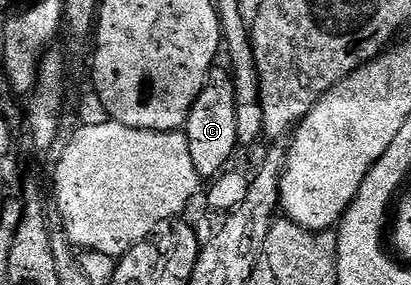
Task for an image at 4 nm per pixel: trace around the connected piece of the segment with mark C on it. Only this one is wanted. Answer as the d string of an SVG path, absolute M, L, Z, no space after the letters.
M221 66L214 67L209 73L203 90L199 90L191 106L183 129L191 152L191 162L195 164L195 170L202 178L216 178L225 172L230 167L229 159L232 158L233 151L238 151L239 148L235 126L235 110L237 109L235 86L232 75L224 67L222 68Z

